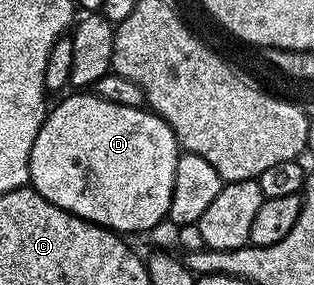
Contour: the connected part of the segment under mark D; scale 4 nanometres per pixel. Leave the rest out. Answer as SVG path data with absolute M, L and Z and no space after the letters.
M74 94L67 100L62 100L58 105L51 107L46 114L46 121L40 126L36 134L36 142L32 142L30 155L30 182L29 187L39 192L48 202L60 206L60 210L70 212L89 224L98 224L101 228L108 228L111 232L127 234L126 232L146 232L149 228L157 226L161 220L165 221L170 214L172 202L172 182L176 176L176 162L180 155L178 140L174 131L158 117L155 112L145 107L133 108L132 106L116 106L116 102L108 102L104 98L93 94Z

